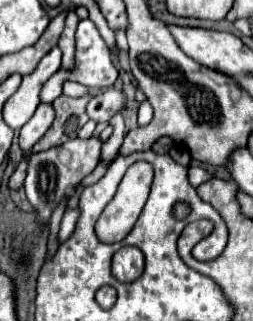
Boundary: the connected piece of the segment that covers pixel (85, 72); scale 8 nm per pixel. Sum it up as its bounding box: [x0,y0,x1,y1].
[40,19,118,103]

